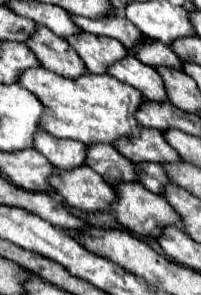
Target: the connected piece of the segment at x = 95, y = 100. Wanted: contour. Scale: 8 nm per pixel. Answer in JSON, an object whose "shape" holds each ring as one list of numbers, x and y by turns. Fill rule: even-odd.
{"shape":[[35,67,21,73,19,85,29,89,43,103,45,113,39,119,39,127,55,137,75,139,91,145,113,143,117,137,139,133,135,111,145,101,145,97,141,97,137,89,117,81,115,77,85,73,77,79,67,79,45,67]]}

